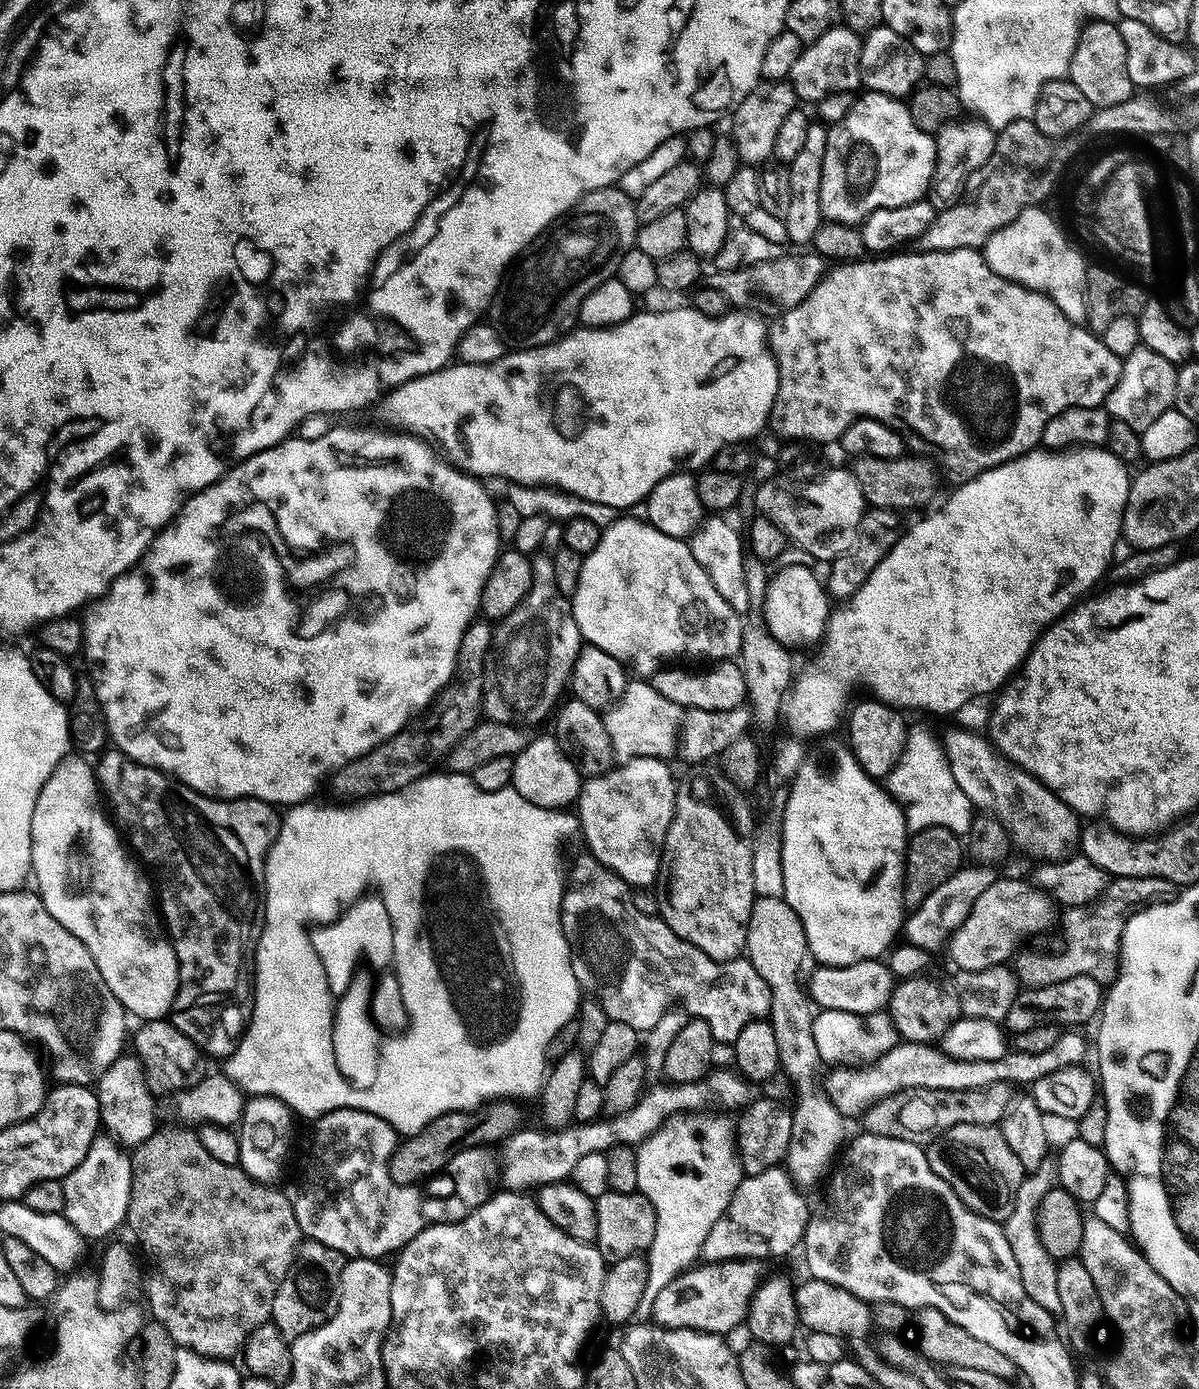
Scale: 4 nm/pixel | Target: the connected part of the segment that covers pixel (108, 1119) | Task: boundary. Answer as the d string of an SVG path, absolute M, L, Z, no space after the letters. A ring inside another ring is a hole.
M122 1054L101 1074L94 1084L94 1091L100 1103L100 1122L110 1130L113 1140L124 1146L135 1146L146 1142L157 1131L156 1104L154 1093L144 1077L144 1068L135 1055ZM129 1144L129 1145L128 1145Z

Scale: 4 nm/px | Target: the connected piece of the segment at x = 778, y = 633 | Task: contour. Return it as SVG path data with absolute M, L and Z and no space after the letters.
M792 564L784 568L768 584L768 593L764 596L764 618L766 627L780 644L793 646L792 644L810 644L814 640L819 641L828 631L828 618L830 615L830 597L825 581L820 580L808 568L800 564Z

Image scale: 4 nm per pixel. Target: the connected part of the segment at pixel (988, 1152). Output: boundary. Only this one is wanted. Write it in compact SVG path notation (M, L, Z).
M959 1124L950 1126L945 1132L931 1137L932 1145L927 1145L926 1151L930 1170L938 1174L962 1198L968 1208L973 1208L980 1216L988 1216L991 1220L1003 1222L1014 1210L1014 1202L1018 1194L1018 1186L1022 1186L1026 1169L1024 1163L1010 1150L1010 1142L1000 1133L999 1127L990 1124Z

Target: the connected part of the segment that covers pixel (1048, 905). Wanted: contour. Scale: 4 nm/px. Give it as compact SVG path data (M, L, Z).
M997 878L974 902L974 910L946 941L948 956L960 967L961 973L995 968L1013 959L1019 940L1040 936L1056 916L1057 901L1043 888L1024 880Z

